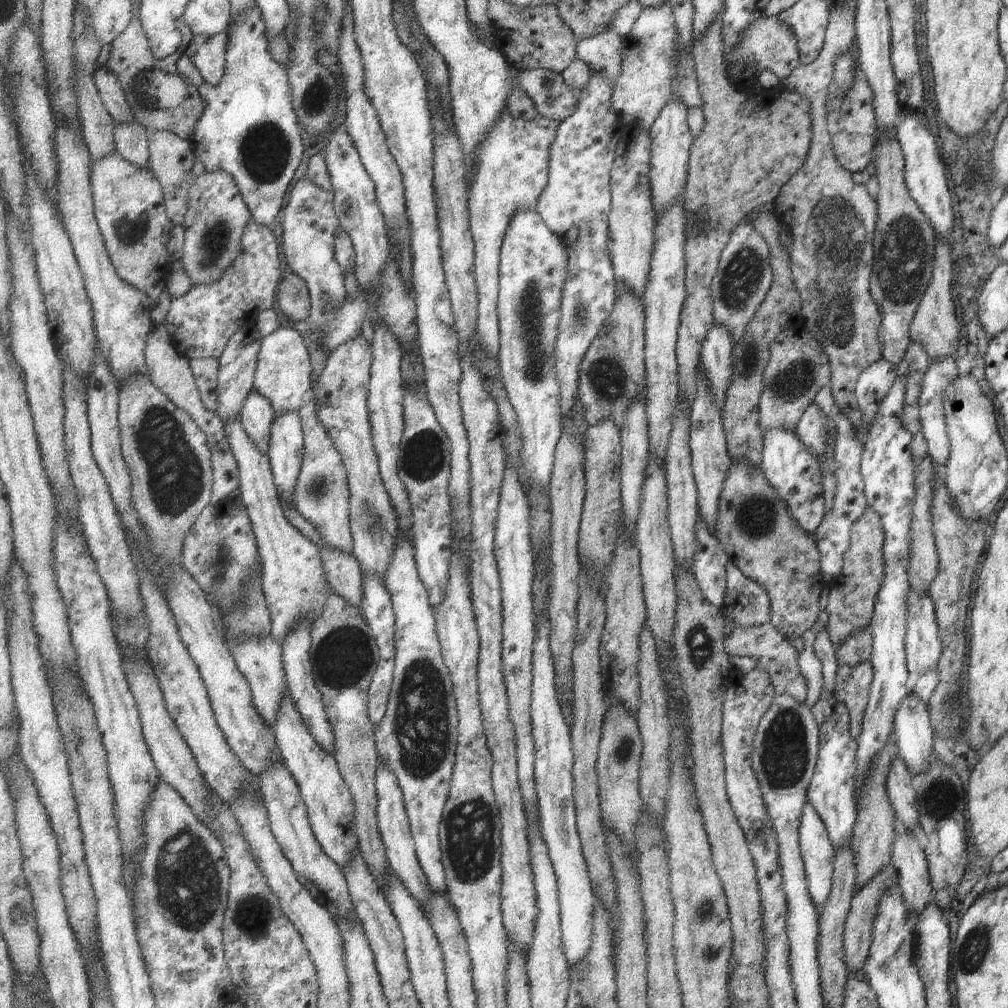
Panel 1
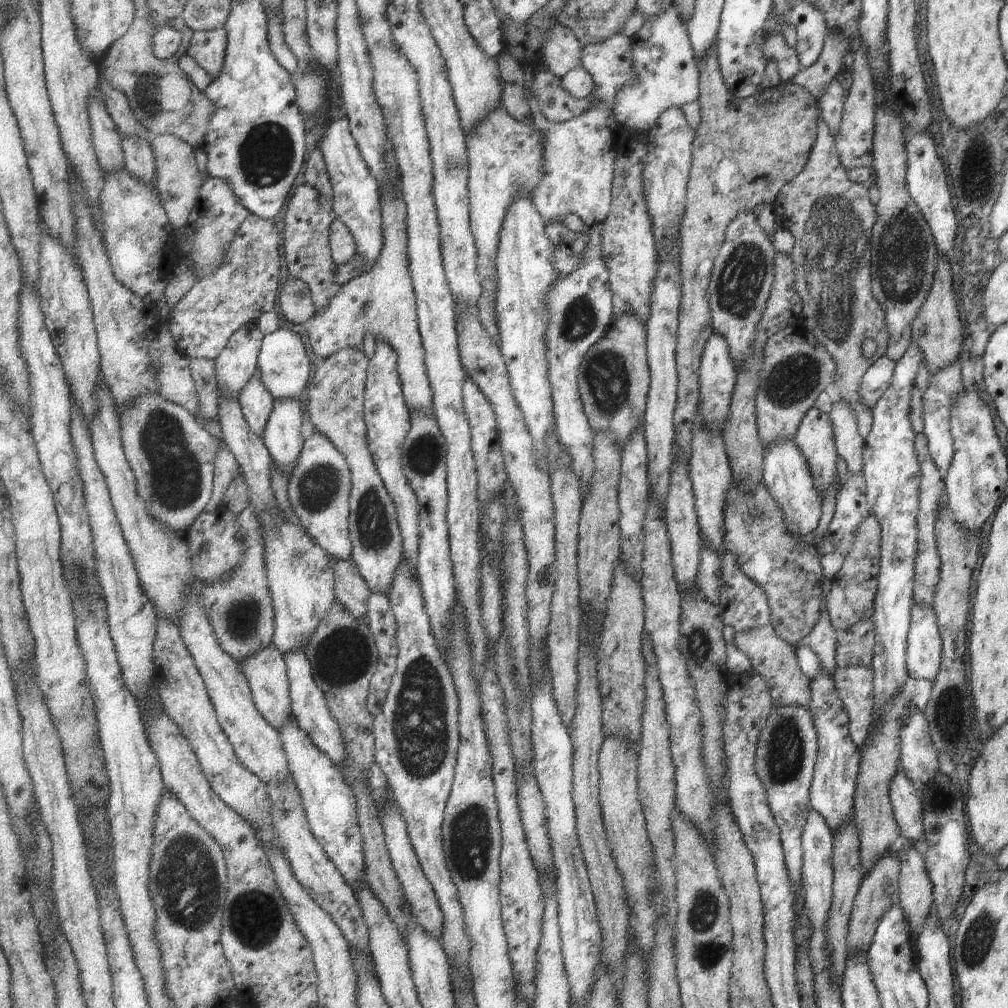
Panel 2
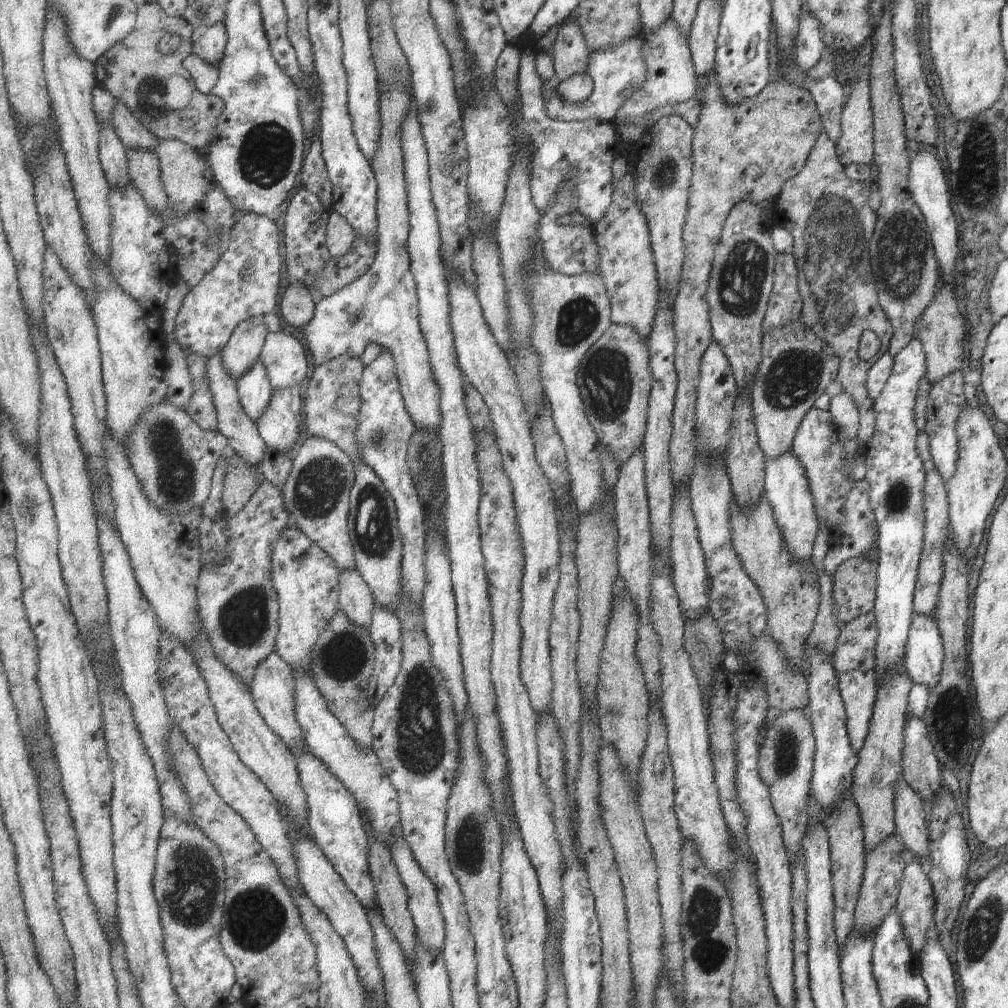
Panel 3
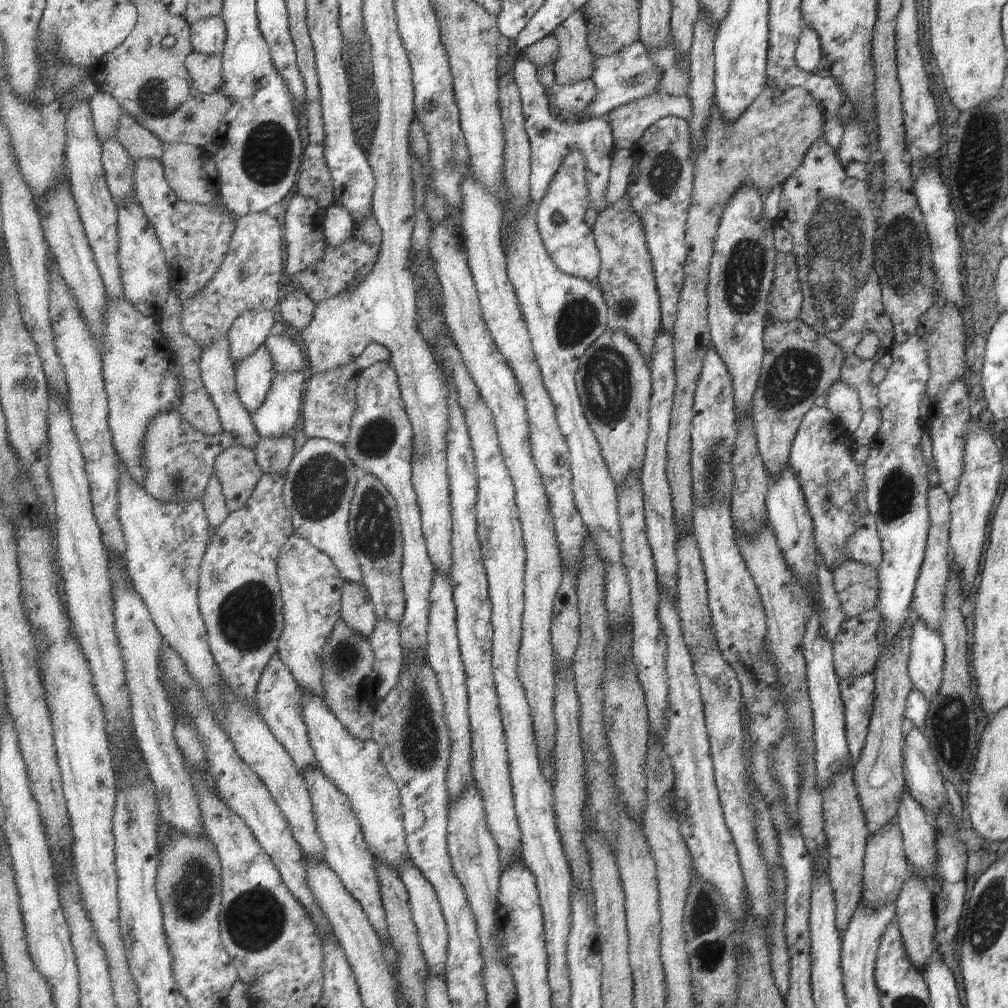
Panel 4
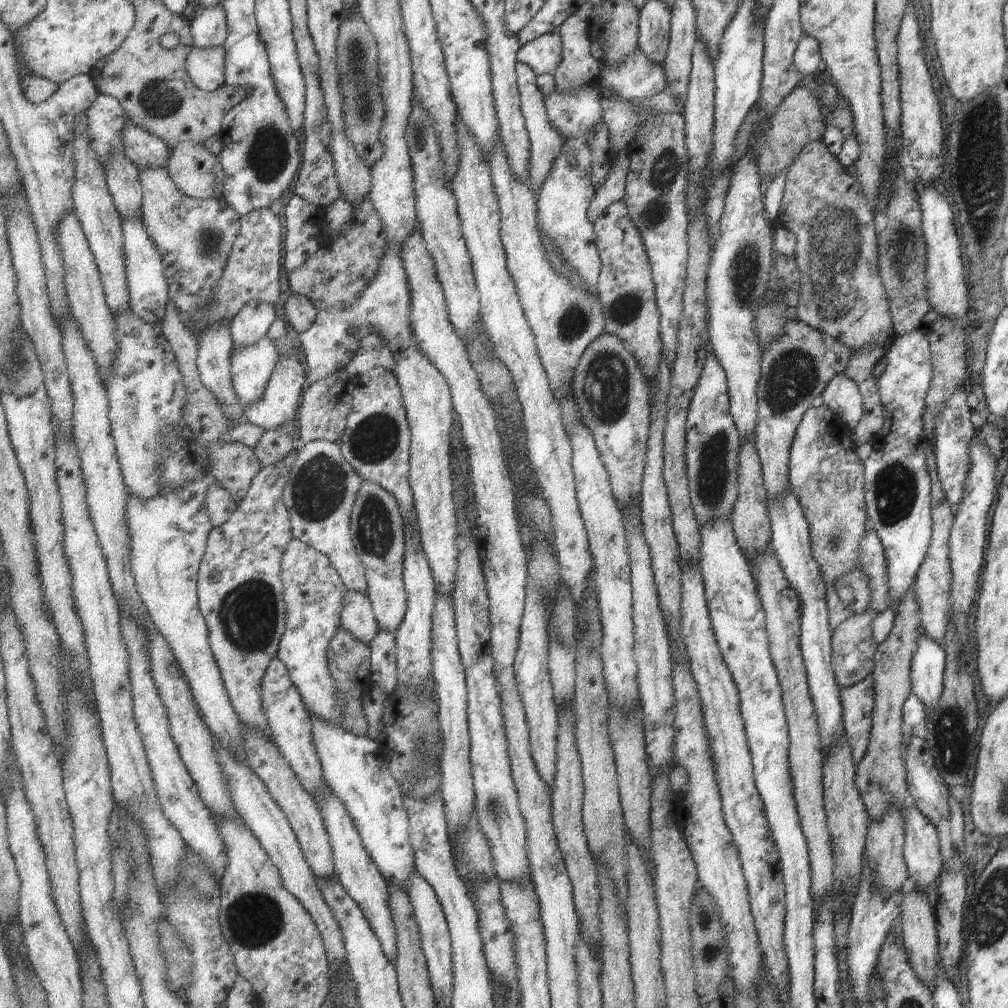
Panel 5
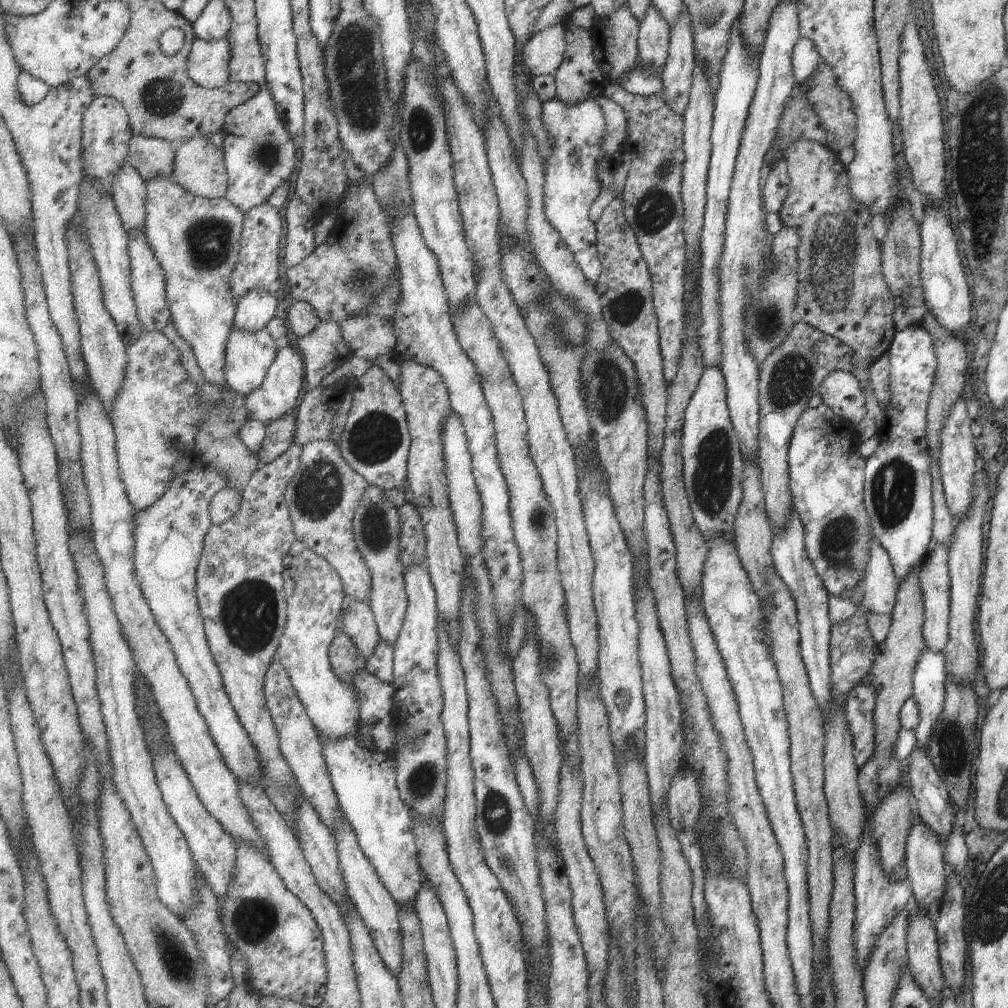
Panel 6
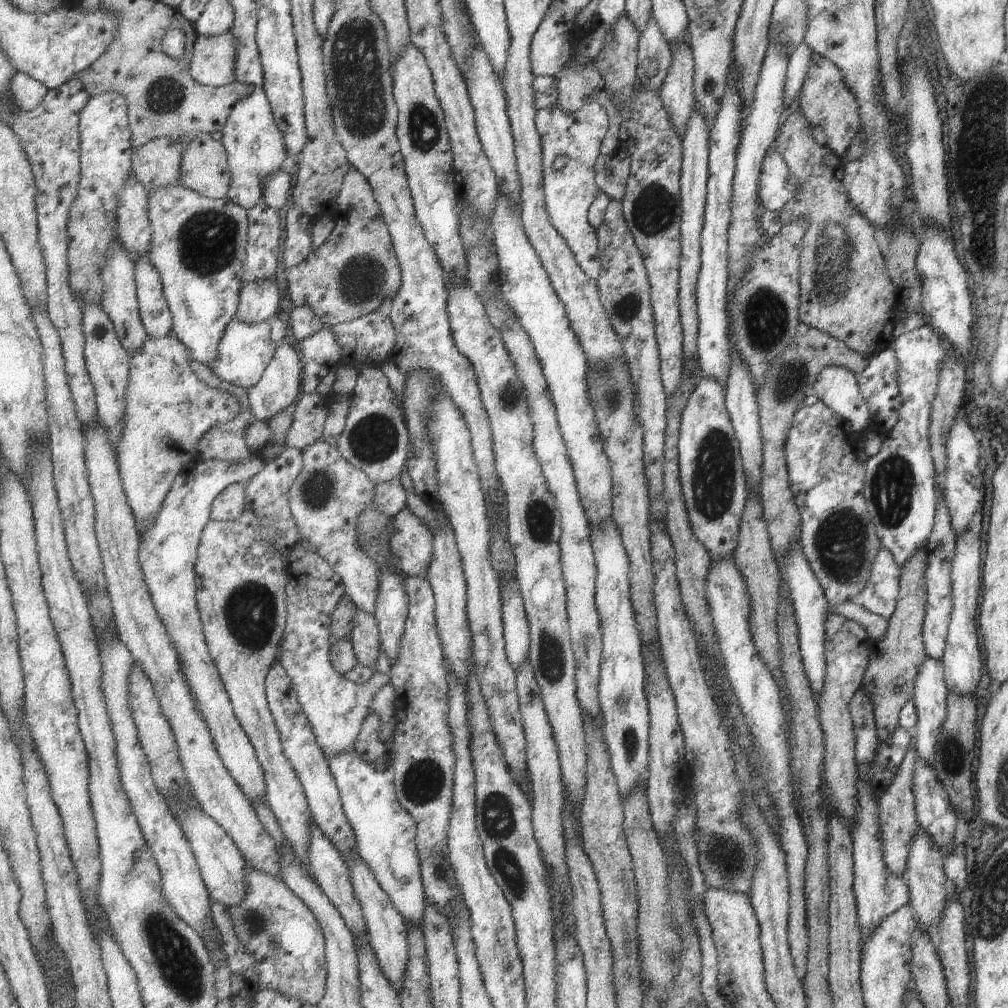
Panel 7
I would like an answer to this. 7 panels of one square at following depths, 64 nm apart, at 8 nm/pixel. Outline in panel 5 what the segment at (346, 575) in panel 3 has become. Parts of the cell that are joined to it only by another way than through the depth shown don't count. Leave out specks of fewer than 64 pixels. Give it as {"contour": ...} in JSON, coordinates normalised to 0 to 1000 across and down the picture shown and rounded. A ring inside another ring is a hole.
{"contour":[[[344,585],[341,587],[338,623],[349,628],[354,635],[368,643],[370,634],[377,629],[378,625],[365,589]]]}

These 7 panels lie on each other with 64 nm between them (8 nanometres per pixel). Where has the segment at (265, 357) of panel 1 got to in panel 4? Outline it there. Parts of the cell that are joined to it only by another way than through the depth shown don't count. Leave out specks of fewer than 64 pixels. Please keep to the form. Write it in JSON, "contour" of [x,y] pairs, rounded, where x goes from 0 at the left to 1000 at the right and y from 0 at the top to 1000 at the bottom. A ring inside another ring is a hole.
{"contour":[[[271,332],[264,337],[263,342],[270,349],[274,371],[299,369],[305,363],[299,345],[291,337],[280,332]]]}

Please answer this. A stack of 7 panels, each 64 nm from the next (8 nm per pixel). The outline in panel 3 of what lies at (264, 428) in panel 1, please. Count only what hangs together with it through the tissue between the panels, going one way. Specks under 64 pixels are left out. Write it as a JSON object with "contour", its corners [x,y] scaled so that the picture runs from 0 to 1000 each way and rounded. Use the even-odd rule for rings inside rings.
{"contour":[[[259,358],[251,361],[249,367],[245,367],[243,373],[239,373],[239,377],[234,381],[239,402],[245,409],[245,413],[251,417],[251,421],[257,423],[259,415],[267,407],[272,391],[263,361]]]}

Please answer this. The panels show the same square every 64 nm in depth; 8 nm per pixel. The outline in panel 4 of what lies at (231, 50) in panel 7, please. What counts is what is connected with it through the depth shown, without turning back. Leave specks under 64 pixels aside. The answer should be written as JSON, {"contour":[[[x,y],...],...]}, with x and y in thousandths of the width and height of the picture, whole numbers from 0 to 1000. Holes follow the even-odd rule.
{"contour":[[[191,51],[185,63],[194,88],[209,93],[216,89],[222,81],[220,54],[206,55]]]}

